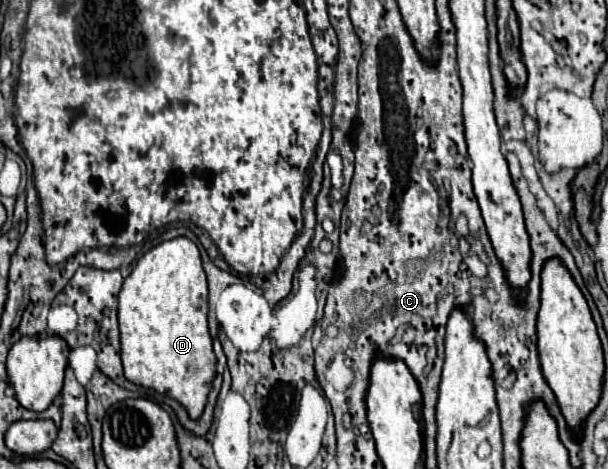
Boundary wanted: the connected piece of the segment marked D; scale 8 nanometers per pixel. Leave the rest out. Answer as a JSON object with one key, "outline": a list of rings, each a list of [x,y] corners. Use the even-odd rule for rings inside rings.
{"outline":[[[184,236],[148,250],[120,290],[120,344],[130,382],[178,400],[192,420],[200,418],[216,376],[216,356],[208,332],[208,284],[198,246]]]}

